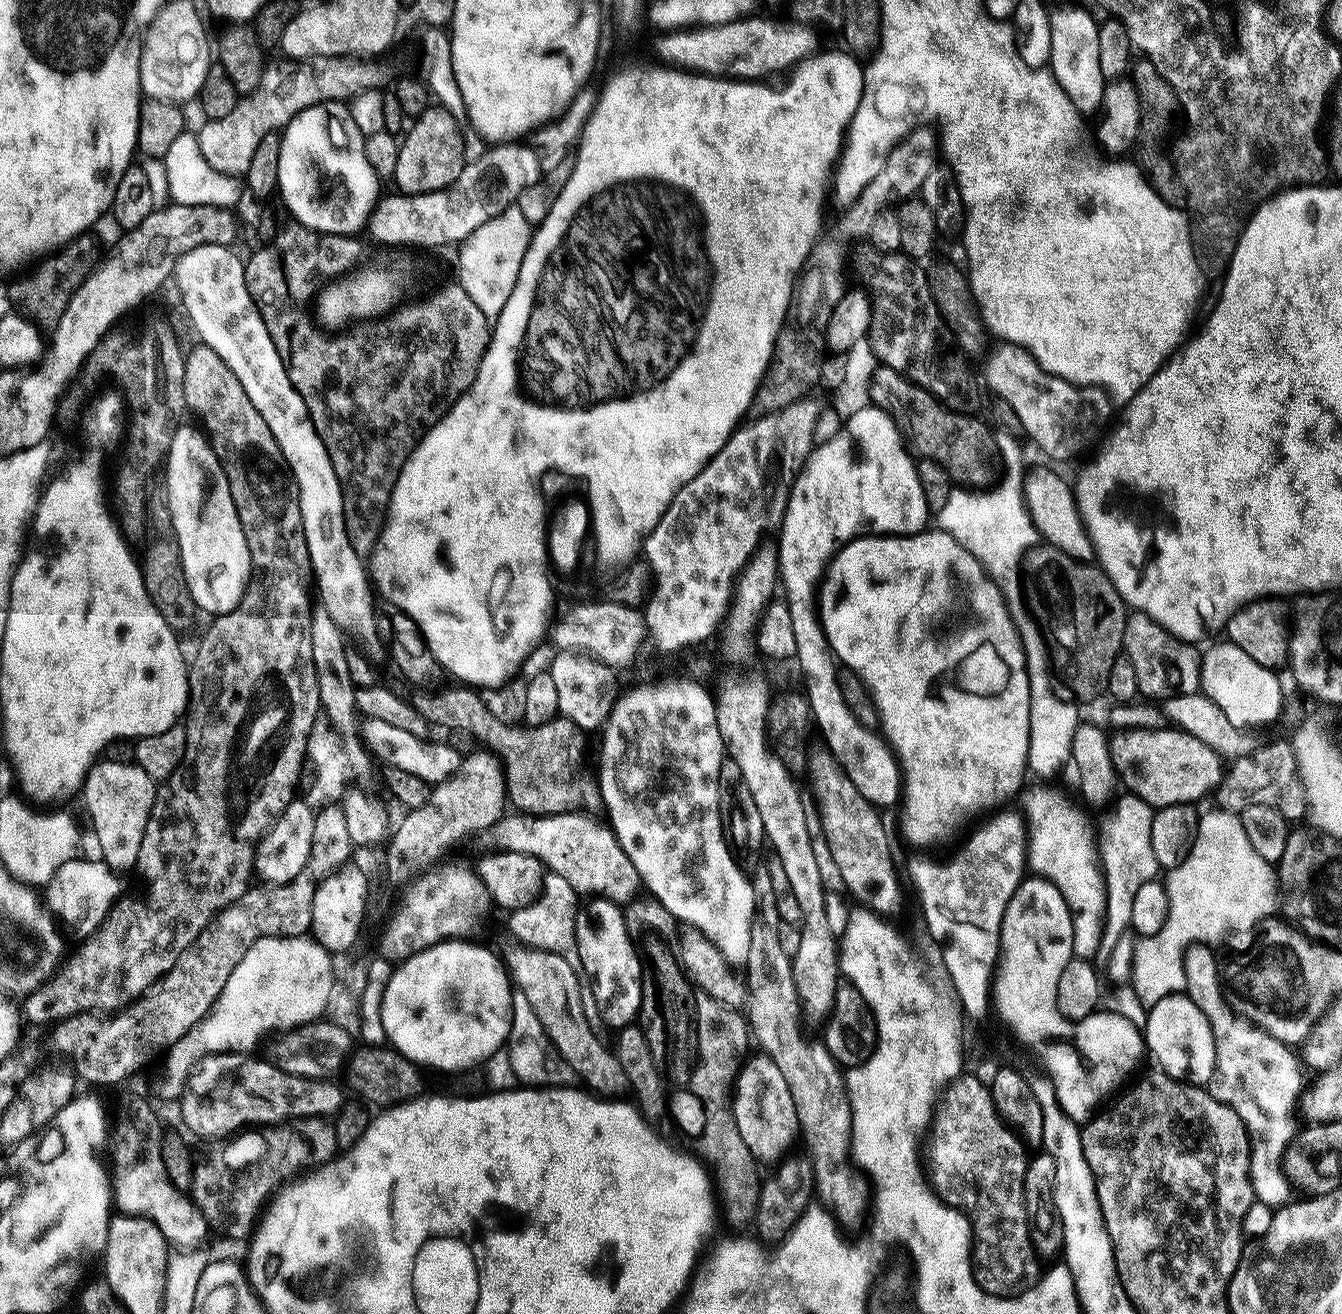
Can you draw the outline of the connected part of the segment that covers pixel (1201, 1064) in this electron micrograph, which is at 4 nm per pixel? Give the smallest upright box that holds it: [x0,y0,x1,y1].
[1142,994,1217,1086]

